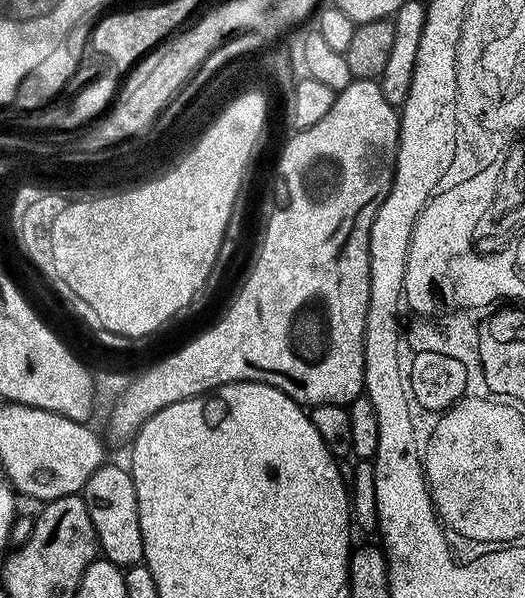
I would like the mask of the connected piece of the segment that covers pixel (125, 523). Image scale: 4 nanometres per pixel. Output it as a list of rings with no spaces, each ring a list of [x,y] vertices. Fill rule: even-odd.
[[[105,462],[86,482],[83,493],[90,522],[94,522],[96,543],[103,559],[114,562],[120,569],[133,568],[144,559],[142,550],[142,526],[138,522],[138,498],[134,494],[134,482],[127,467]]]

